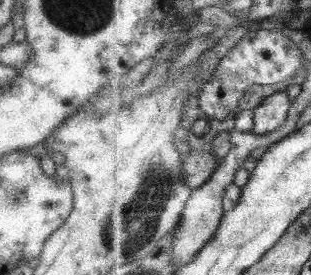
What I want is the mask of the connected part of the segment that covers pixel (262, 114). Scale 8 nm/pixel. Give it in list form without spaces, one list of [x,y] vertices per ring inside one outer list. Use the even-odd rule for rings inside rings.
[[[286,91],[266,97],[254,110],[255,124],[253,132],[256,135],[266,135],[280,129],[288,119],[292,100],[288,99]]]

